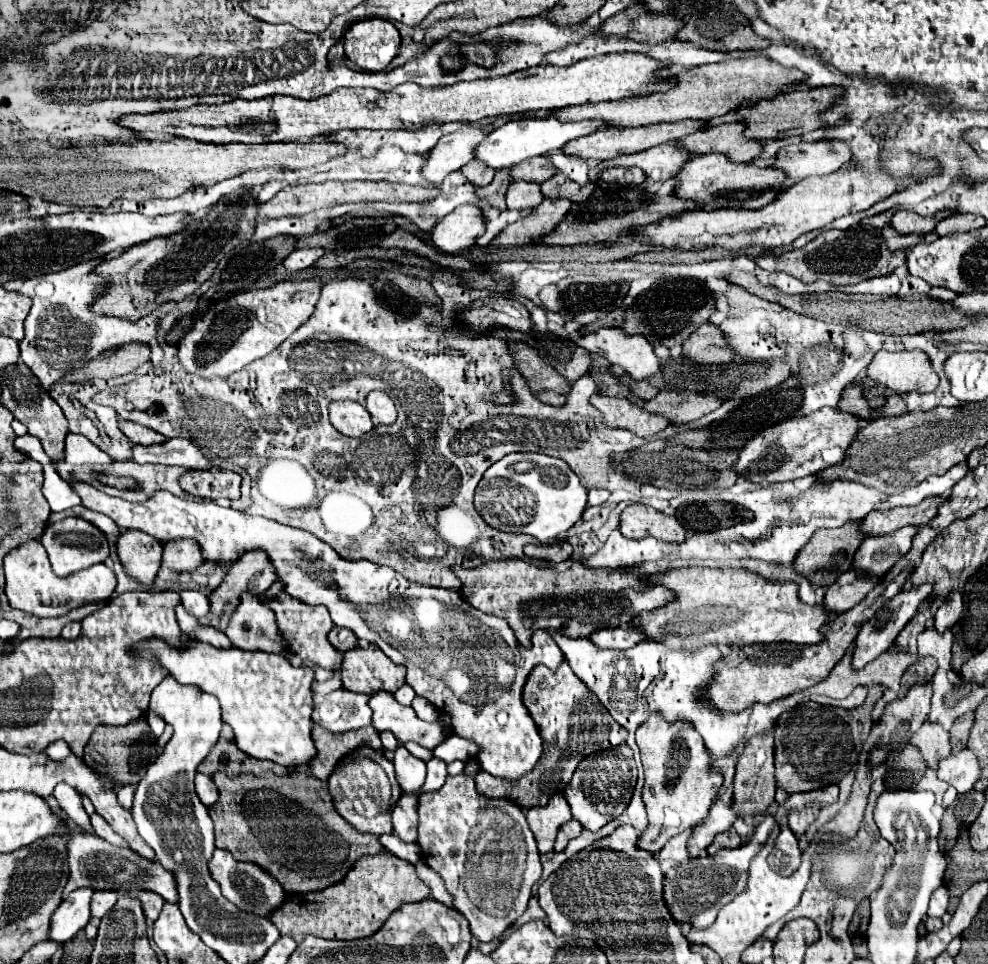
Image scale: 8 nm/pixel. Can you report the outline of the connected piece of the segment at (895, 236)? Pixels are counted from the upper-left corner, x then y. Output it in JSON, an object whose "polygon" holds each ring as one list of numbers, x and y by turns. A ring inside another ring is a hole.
{"polygon":[[888,224,882,228,882,236,884,236,884,240,886,240,886,246,888,246,892,252,906,250,906,248,922,242,922,238,920,238,918,234,906,234,906,236,902,236,902,234,898,234,898,232,896,232,892,226,888,226]]}

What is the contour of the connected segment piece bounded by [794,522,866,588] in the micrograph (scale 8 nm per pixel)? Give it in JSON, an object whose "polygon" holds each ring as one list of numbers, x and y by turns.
{"polygon":[[848,522,836,530,818,530,810,542,804,546,804,550,800,550,800,554,796,556,794,560,794,568,800,572,800,574,806,574,806,578,810,580,812,586,830,586,832,582,836,582,836,578,848,570,852,566,852,558,854,558,854,552,858,550,860,542,864,540,866,536,858,530,858,524,856,522]]}

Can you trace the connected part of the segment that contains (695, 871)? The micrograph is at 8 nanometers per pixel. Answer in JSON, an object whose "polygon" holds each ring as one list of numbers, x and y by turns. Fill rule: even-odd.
{"polygon":[[826,786,822,790,812,790,812,794,792,794,784,800,784,804,778,806,778,810,774,814,766,814,764,820,756,826,752,838,734,850,720,850,714,856,704,856,698,860,690,860,686,870,672,870,666,872,666,882,664,882,664,898,666,904,674,916,674,920,678,922,690,922,694,928,706,928,716,920,718,910,732,902,732,898,736,898,738,894,742,894,746,890,748,884,748,870,750,870,750,862,754,860,754,856,760,852,760,848,766,844,768,836,772,834,774,826,778,826,784,816,790,814,790,810,804,810,804,808,812,808,812,810,820,810,824,806,830,806,838,800,838,786]]}

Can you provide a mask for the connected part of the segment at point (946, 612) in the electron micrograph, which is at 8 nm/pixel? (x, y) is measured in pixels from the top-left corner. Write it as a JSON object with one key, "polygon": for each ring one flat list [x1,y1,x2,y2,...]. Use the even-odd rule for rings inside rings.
{"polygon":[[954,590,946,602,938,608,934,620,936,620,936,630,940,634,944,634,944,630,950,630,958,620,960,620,960,614,964,610,964,602,962,602,962,594,958,590]]}

